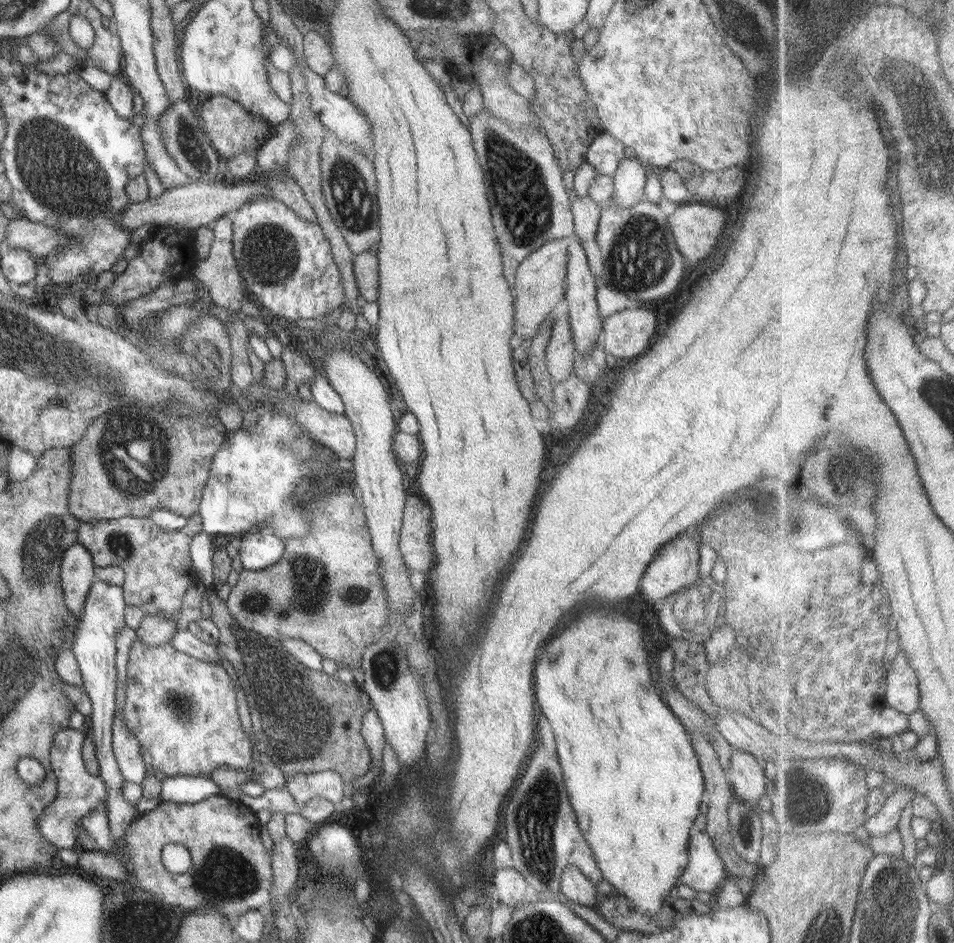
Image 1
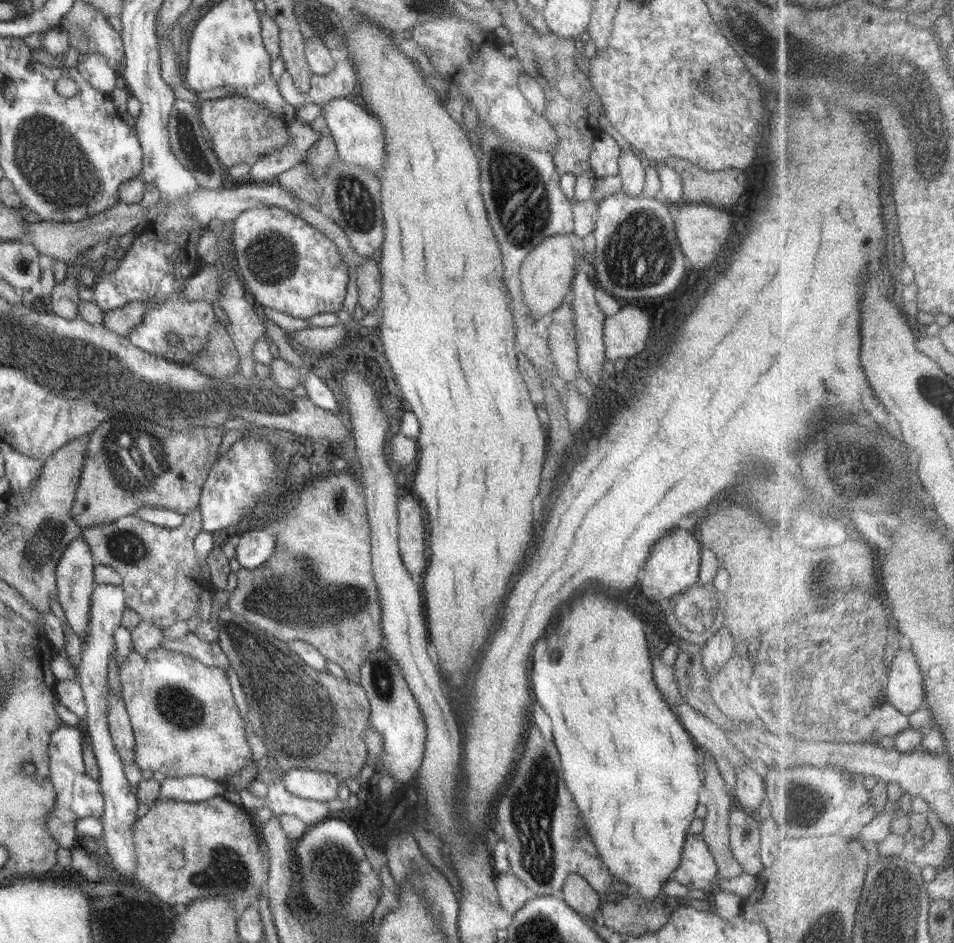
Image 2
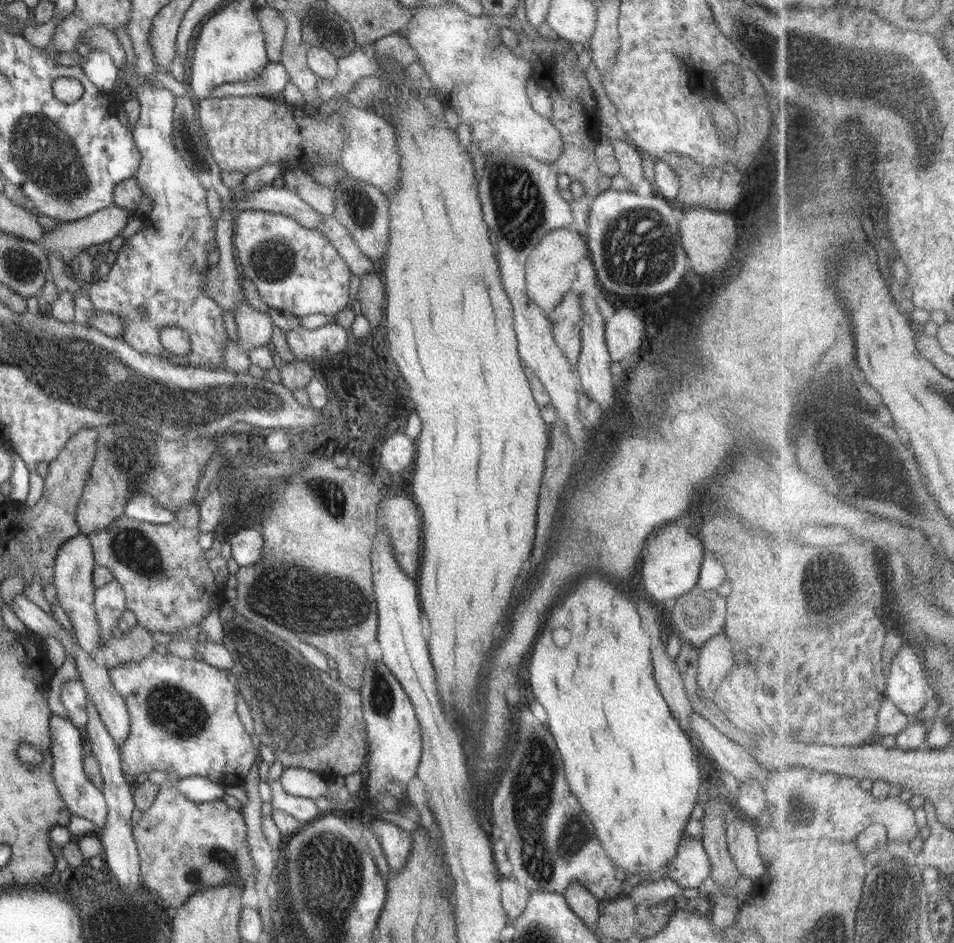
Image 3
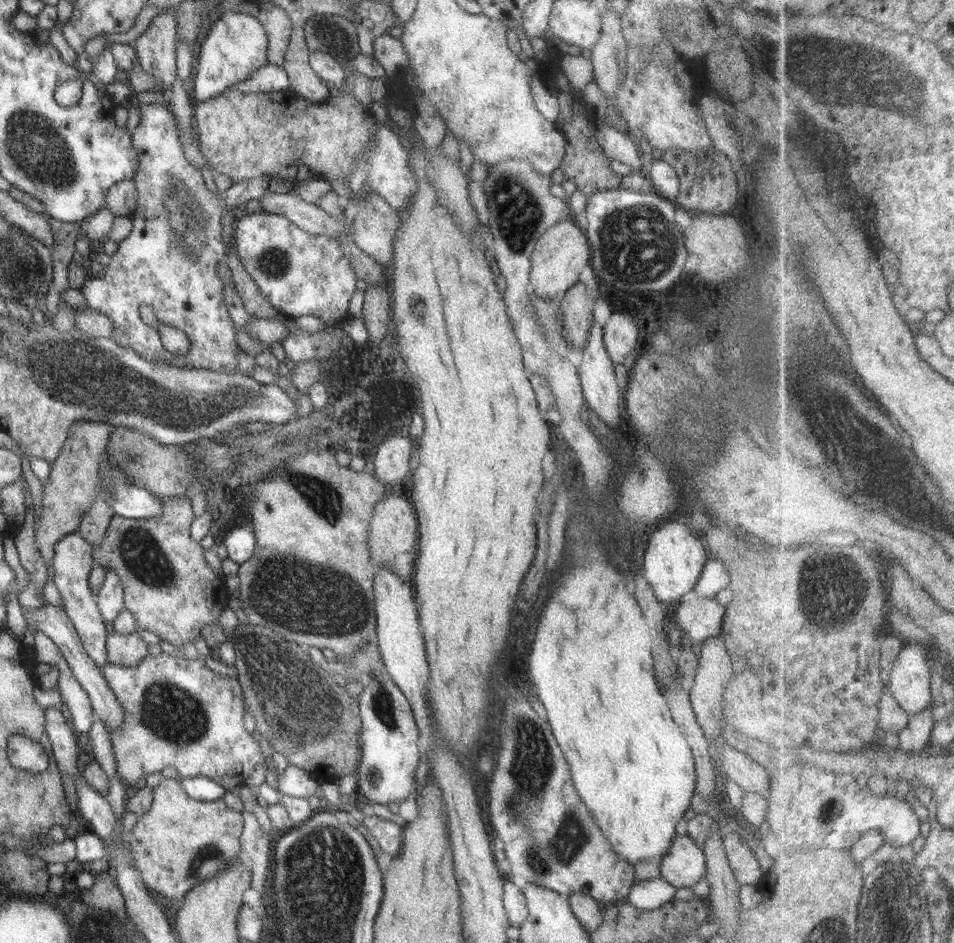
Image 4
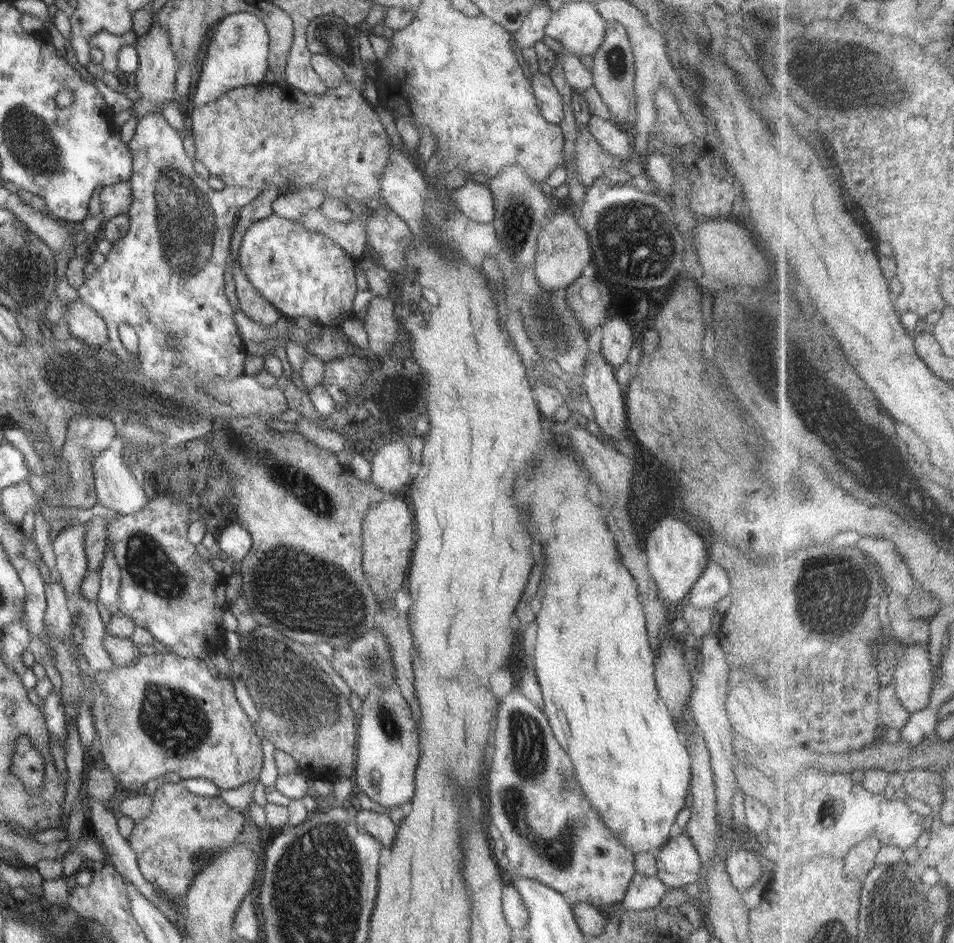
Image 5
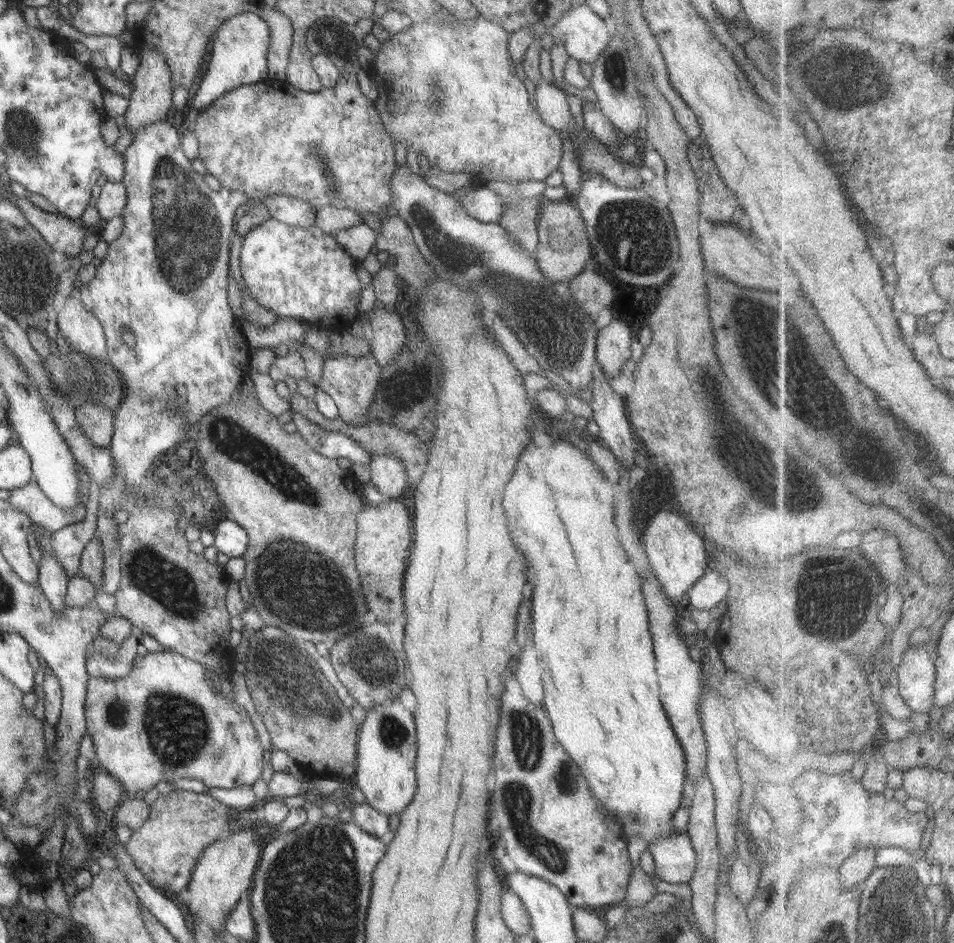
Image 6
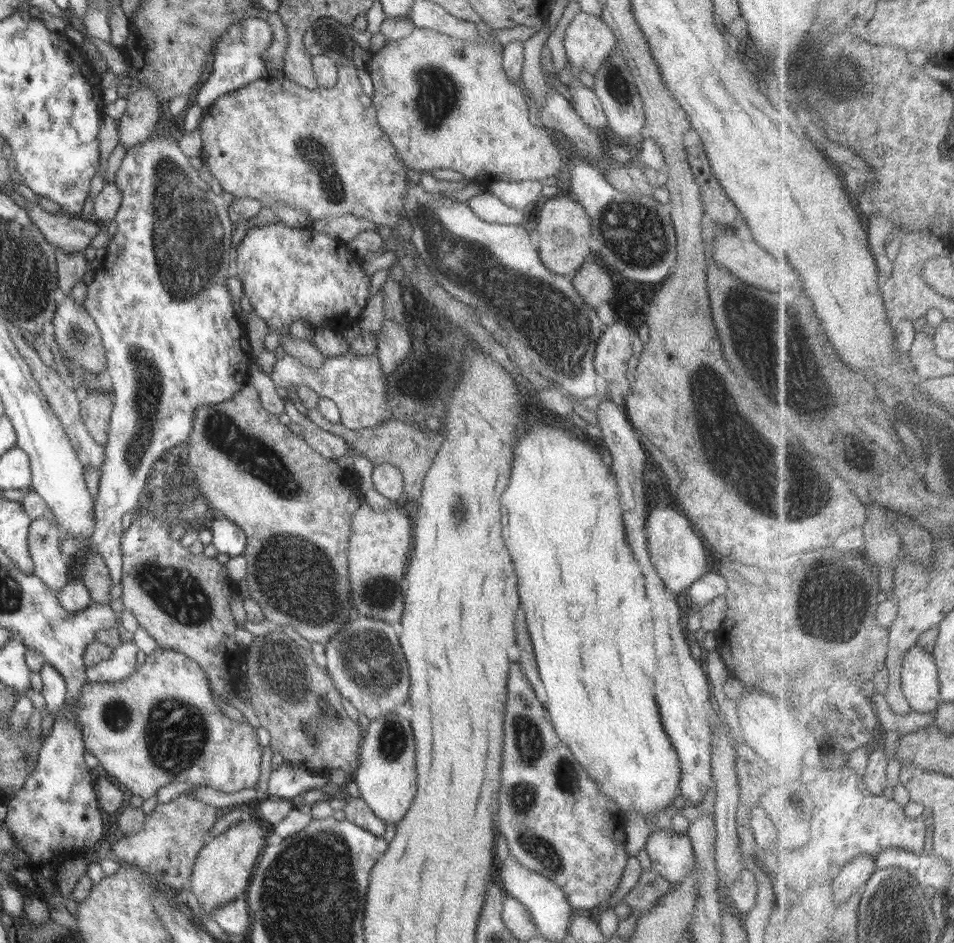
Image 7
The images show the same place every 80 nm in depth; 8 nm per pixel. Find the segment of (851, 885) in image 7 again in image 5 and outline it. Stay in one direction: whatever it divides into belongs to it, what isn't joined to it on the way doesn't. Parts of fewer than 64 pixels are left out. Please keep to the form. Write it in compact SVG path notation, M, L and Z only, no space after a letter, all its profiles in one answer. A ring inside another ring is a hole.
M876 837L857 844L846 860L848 876L854 876L866 882L867 874L877 865L877 858L883 846L880 838Z

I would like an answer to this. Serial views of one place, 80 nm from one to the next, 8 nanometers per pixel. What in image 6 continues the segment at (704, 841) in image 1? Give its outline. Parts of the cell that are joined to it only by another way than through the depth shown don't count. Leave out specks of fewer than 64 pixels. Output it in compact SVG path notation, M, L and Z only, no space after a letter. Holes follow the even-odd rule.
M687 833L666 834L650 842L647 848L647 852L653 856L655 874L660 880L665 880L670 884L690 882L697 865L697 854Z

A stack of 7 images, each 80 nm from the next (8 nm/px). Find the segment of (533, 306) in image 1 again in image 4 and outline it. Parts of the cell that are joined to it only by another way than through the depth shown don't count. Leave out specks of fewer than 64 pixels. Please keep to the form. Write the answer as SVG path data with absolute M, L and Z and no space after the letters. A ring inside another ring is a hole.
M575 220L554 223L537 240L530 257L531 293L545 299L560 298L579 281L582 268L591 261L591 246L583 225Z

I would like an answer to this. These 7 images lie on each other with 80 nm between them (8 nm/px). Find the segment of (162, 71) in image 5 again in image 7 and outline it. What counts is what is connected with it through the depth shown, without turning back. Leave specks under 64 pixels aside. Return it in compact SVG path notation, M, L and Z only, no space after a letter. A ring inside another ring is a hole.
M140 84L140 90L129 93L127 107L118 126L119 144L126 151L150 139L160 118L161 102L152 87Z

